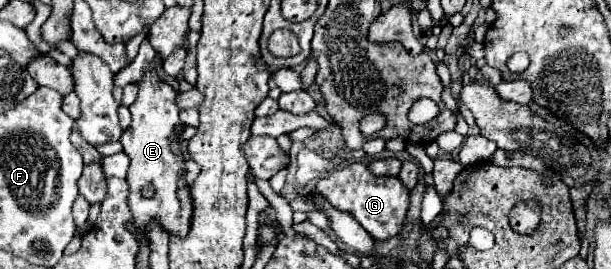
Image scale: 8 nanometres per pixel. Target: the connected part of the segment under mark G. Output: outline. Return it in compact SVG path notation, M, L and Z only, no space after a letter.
M353 163L345 167L343 171L333 173L327 179L319 179L315 189L315 195L321 195L331 203L331 207L337 207L337 211L345 211L357 219L357 223L375 239L385 241L395 237L401 231L403 219L409 209L409 191L403 187L401 179L397 177L375 177L363 163Z

